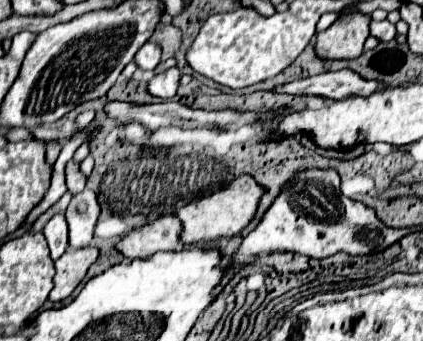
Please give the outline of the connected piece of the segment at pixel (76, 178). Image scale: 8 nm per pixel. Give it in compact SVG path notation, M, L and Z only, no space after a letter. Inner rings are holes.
M73 158L67 163L67 188L71 194L81 192L85 188L85 174L81 172L80 163Z

